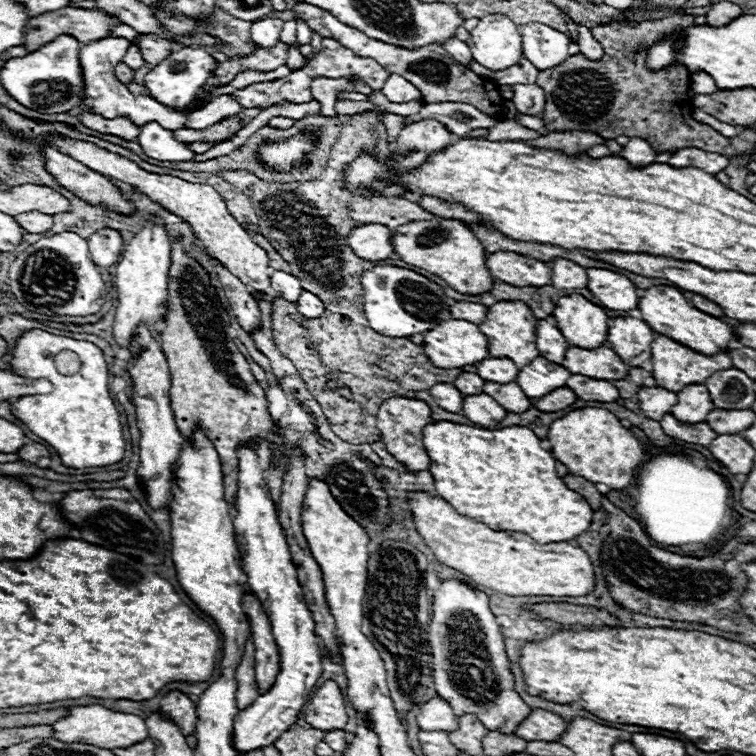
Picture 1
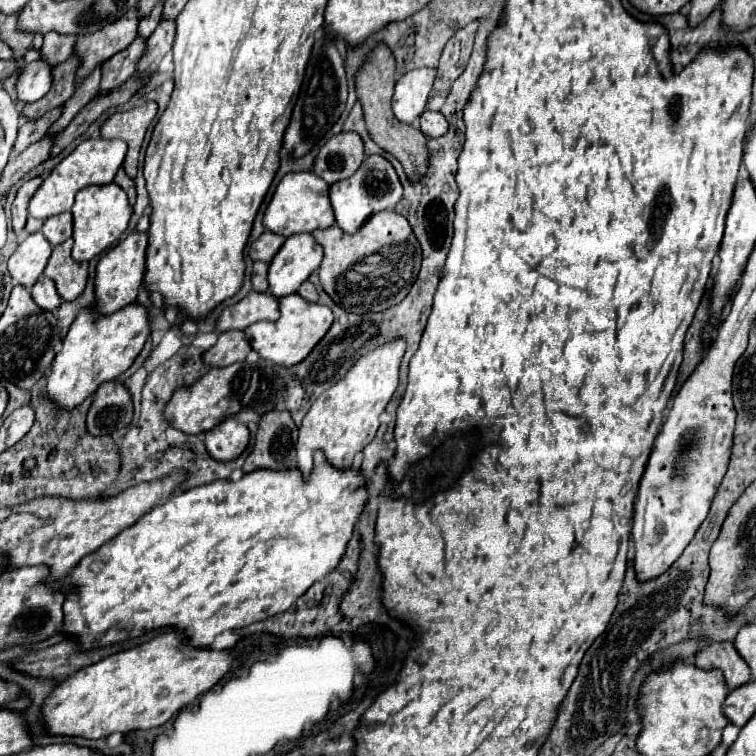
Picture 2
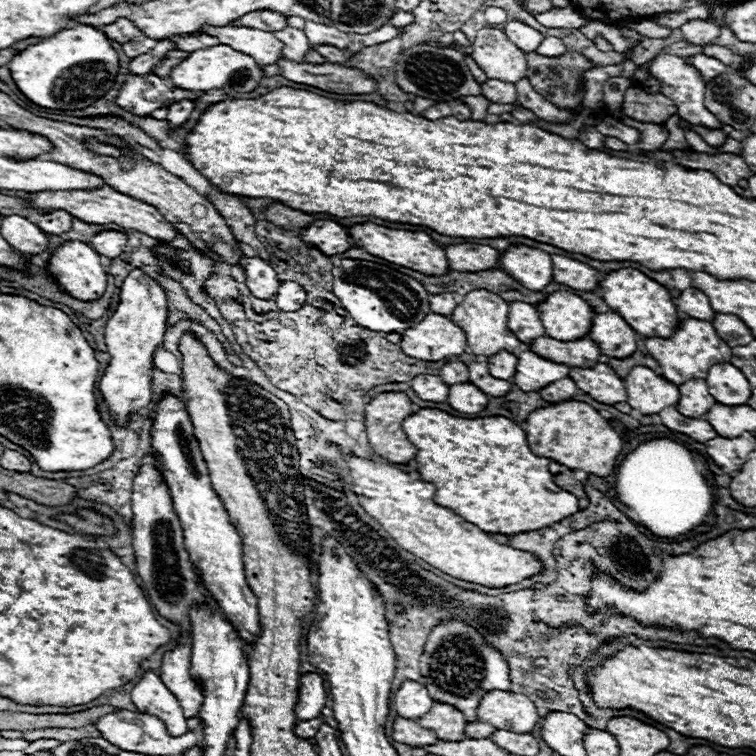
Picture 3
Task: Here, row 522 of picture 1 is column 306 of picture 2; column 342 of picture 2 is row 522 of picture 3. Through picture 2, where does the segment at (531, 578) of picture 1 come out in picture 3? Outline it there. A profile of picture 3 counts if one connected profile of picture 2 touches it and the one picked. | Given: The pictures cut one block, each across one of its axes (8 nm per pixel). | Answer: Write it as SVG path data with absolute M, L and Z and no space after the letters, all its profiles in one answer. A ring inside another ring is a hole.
M348 456L344 460L350 468L352 492L358 496L358 504L362 504L362 508L378 520L378 524L392 540L398 542L400 548L422 558L430 566L454 578L490 588L516 584L526 576L540 572L542 566L532 554L494 542L486 532L468 524L450 508L434 504L436 488L430 482L412 480L406 472L392 464L380 464L360 456Z

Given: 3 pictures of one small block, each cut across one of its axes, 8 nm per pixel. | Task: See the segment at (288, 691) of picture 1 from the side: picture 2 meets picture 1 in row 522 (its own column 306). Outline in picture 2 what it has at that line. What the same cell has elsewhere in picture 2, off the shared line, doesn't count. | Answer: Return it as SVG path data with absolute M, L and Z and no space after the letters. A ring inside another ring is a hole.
M312 234L288 236L284 246L270 262L270 292L276 298L298 292L300 284L308 280L308 276L320 266L320 262L322 246L312 238Z

